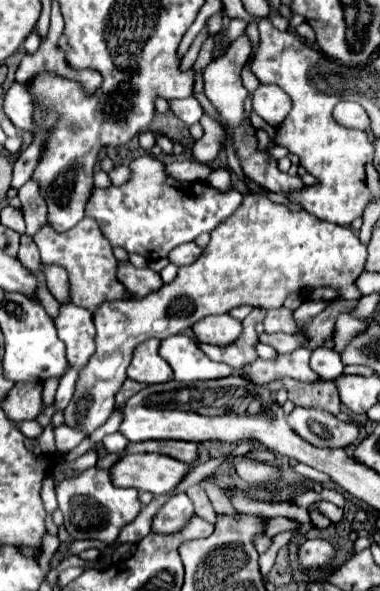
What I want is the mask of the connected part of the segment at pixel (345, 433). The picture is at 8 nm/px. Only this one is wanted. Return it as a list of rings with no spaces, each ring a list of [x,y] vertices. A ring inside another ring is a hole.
[[[295,408],[287,416],[289,426],[305,442],[317,448],[347,448],[359,438],[359,426],[339,422],[333,414],[323,414],[317,410]]]

